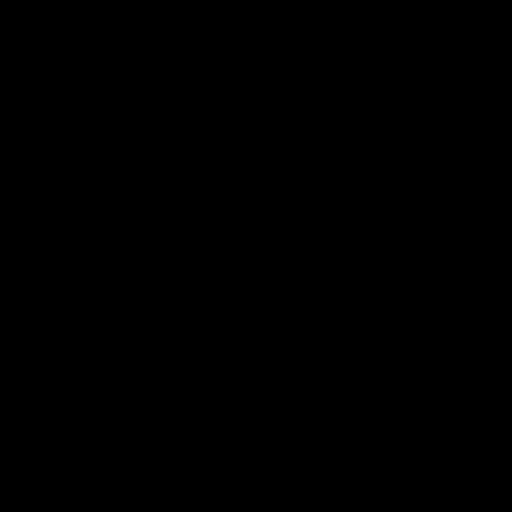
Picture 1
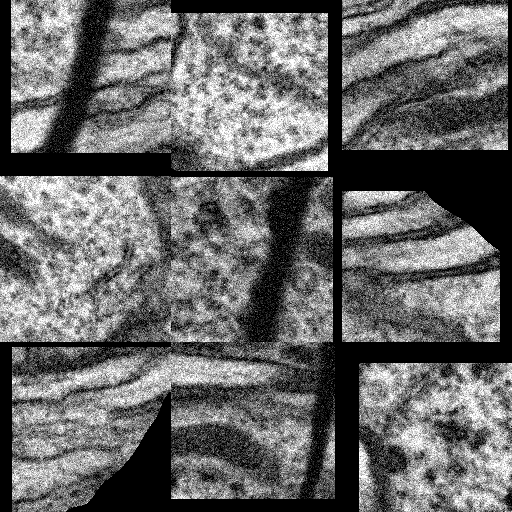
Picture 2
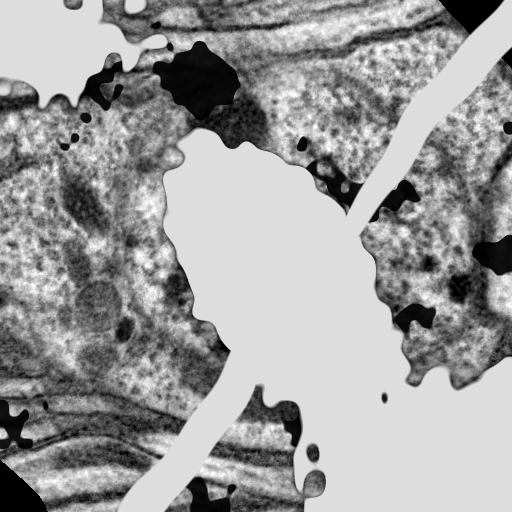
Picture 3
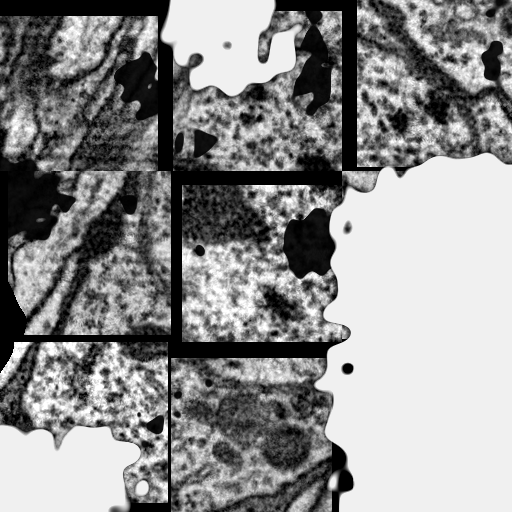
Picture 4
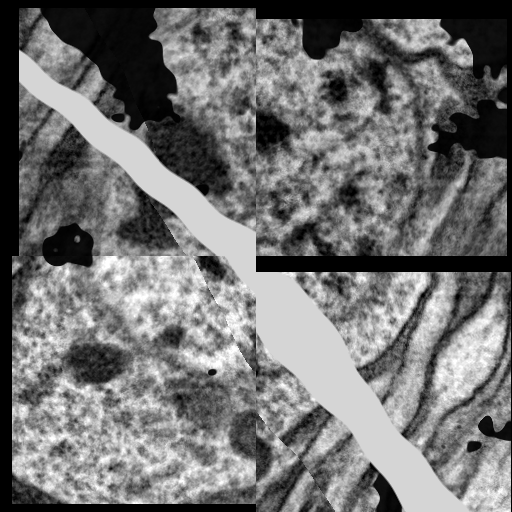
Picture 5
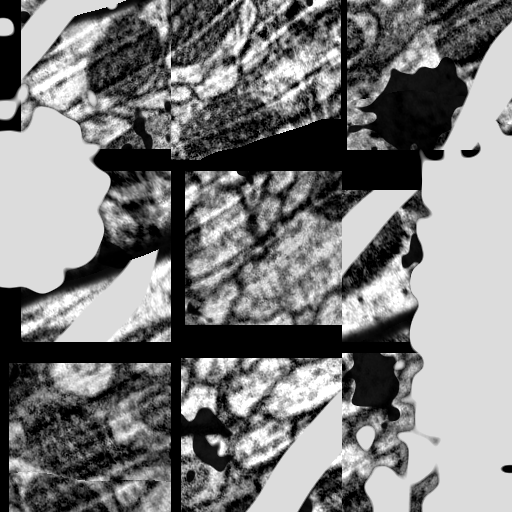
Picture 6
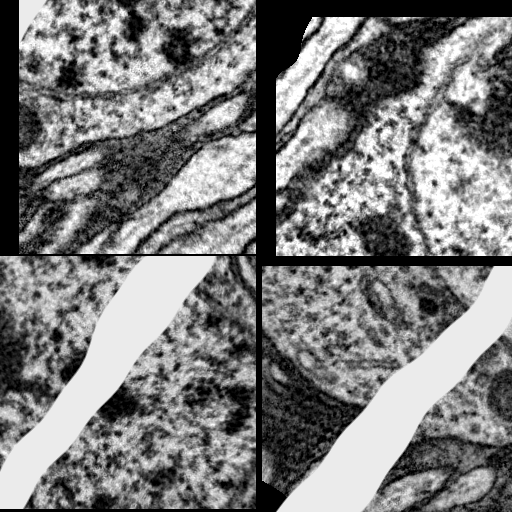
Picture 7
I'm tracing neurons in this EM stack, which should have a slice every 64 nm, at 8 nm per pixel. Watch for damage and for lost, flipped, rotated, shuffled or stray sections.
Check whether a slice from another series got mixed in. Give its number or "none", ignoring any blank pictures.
6

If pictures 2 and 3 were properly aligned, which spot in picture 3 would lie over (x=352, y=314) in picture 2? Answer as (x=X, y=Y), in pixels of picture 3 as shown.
(x=46, y=335)

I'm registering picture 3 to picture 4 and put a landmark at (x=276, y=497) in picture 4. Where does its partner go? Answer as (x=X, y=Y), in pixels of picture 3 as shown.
(x=52, y=380)

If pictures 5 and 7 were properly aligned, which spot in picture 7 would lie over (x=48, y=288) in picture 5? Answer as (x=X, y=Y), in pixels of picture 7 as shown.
(x=383, y=153)

